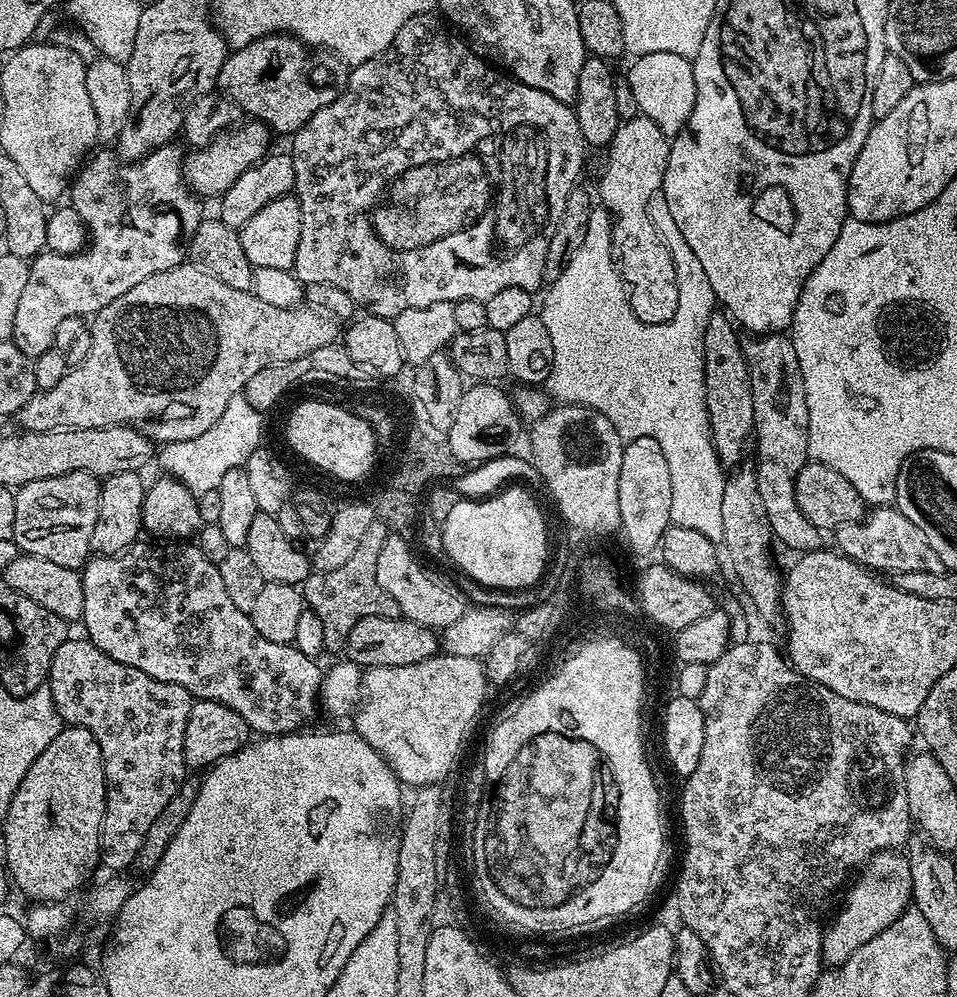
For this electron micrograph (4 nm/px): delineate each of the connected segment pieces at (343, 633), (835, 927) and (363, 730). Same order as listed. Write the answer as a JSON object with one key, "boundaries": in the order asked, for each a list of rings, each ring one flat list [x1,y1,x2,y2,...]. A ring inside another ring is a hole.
{"boundaries":[[[376,519,370,522,366,535,358,545,358,550,354,550,354,554,343,566,338,566,338,570,325,572,314,570,304,579,302,591,305,605,312,608,314,614,318,614,322,622,326,638,324,646,329,653,339,653,343,649,350,630,358,622,362,622,362,618,371,616,398,618,401,616,398,602,394,602,394,598,390,598,390,594,386,594,386,590,382,590,378,582,378,553,381,552,382,545,385,544,389,534,388,528,381,520]],[[896,850,877,852,867,864,863,865,859,876,860,881,847,889,848,901,841,906,836,921,832,925,830,923,827,925,824,934,825,965,845,964,850,954,858,950,858,946,870,942,874,934,882,934,886,926,890,926,890,922,897,920,910,906,912,879,907,855]],[[437,654,418,662,414,666,378,666,367,669,363,673,364,681,360,687,360,702,356,706,354,713,354,731,357,736,369,744,376,753,390,766,390,770,396,775,397,781,401,785,412,784,413,789,423,788,425,784,440,784,448,776,448,771,456,764,456,759,460,756,460,747,464,744,464,739,468,736,468,731,472,728,472,723,476,720,476,715,480,712,480,707,484,704,484,695,490,691,488,678,484,674,484,666,480,660,474,658,458,658,447,654]]]}

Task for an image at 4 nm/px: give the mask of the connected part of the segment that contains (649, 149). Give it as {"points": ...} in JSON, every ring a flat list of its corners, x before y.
{"points":[[639,115,620,123,612,143,607,145,606,148,608,161,605,162,604,173,600,176,599,203,604,206,609,206,608,204,628,204,630,211,636,212,639,208,641,211,642,206,648,205,650,198,661,191,666,174,669,143,670,138,666,134,662,134,662,130,658,130,658,126,654,122,650,122,650,118]]}

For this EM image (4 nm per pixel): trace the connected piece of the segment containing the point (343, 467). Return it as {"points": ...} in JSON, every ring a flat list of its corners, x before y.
{"points":[[304,400,288,416,288,444,308,464,329,472,332,476,347,478,370,470,372,465,371,437,362,428,360,420,350,415,343,403,327,404,324,400]]}

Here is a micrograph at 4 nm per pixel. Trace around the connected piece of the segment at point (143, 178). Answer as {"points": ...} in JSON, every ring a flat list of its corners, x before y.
{"points":[[175,143,166,144,131,162,121,160,119,155,111,151,97,151,77,171,70,184,70,207,80,215,81,222,88,229,86,250,69,256,45,250,29,263,26,290,22,290,22,298,14,314,11,339,18,350,22,350,22,354,33,358,46,354,46,350,54,347,54,333,65,318,95,317,96,313,110,306,114,298,122,298,126,290,134,290,138,282,146,282,150,274,177,268,185,263,188,238,194,234,194,230,198,230,202,213,201,201,184,182,182,152,176,147]]}

